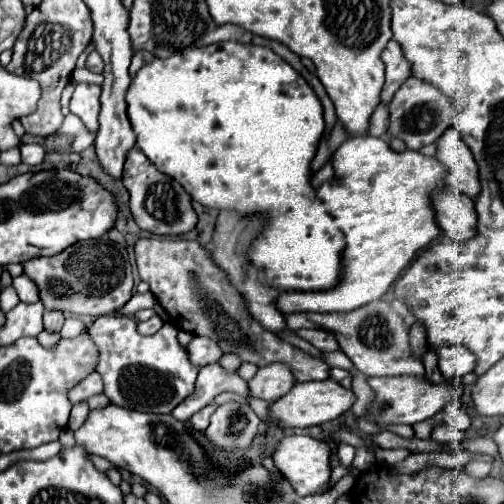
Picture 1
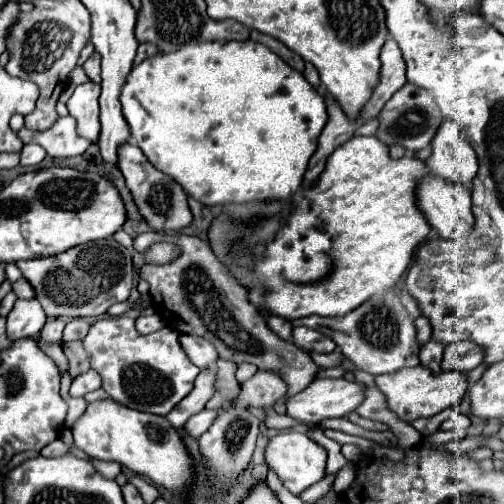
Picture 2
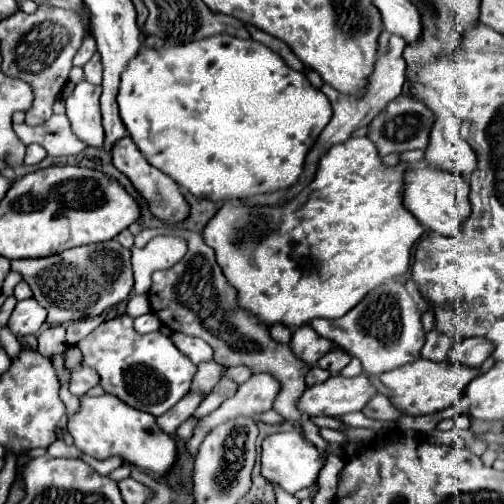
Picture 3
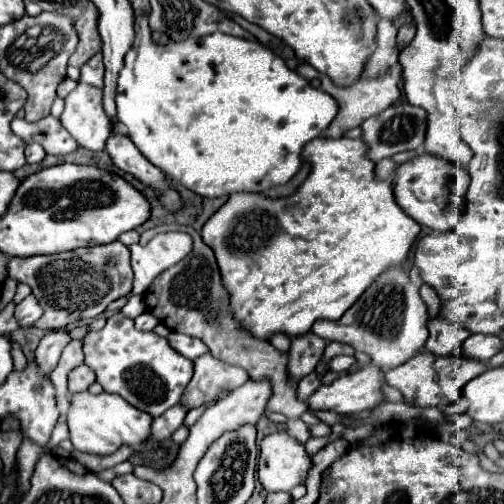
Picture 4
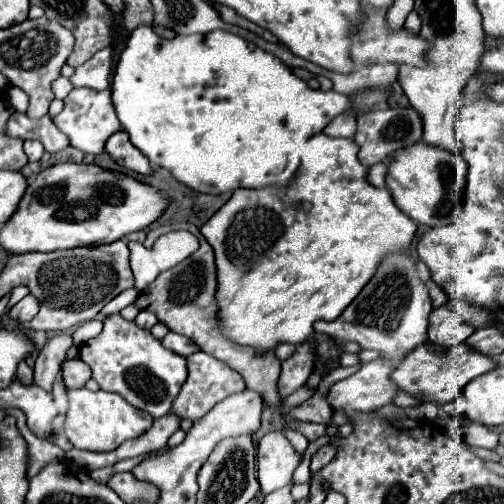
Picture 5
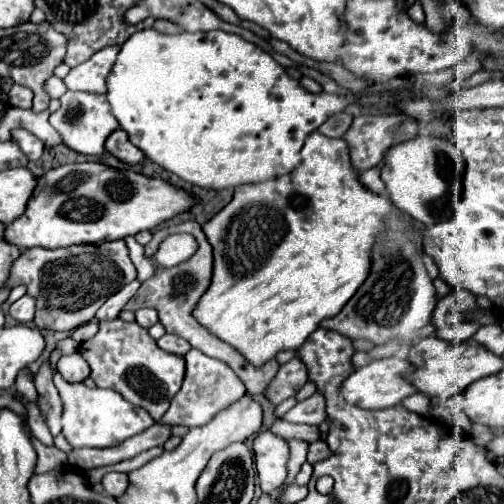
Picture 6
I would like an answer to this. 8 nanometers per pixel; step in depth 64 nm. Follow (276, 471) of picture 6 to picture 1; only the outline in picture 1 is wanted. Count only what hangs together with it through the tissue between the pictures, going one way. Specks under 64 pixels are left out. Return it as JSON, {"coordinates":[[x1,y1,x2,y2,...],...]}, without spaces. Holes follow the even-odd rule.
{"coordinates":[[286,436,274,450,274,464,276,468,292,480,292,486,300,496,308,494,324,494,330,488,330,474,332,474,332,450,326,442,314,440,310,436]]}

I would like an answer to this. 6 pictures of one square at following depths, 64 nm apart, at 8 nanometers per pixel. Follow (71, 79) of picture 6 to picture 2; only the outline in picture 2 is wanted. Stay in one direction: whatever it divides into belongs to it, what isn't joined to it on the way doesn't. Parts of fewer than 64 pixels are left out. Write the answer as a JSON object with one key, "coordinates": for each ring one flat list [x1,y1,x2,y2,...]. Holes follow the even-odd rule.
{"coordinates":[[92,54,86,62,84,62,84,70,90,76,92,82,100,82,100,56]]}

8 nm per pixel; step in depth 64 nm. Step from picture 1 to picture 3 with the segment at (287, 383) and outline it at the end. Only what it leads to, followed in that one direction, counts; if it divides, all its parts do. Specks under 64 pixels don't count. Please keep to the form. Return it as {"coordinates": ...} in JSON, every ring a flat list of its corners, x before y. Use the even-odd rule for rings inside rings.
{"coordinates":[[254,374,248,382,240,384,238,392,232,398,228,398,220,408,216,408,212,414,208,414,200,420,200,426,196,428,194,436,188,440,188,450,192,454,196,454,200,440,216,424,222,424,222,422,236,418,236,416,256,416,264,410,270,410,278,392,280,392,280,384,274,376]]}

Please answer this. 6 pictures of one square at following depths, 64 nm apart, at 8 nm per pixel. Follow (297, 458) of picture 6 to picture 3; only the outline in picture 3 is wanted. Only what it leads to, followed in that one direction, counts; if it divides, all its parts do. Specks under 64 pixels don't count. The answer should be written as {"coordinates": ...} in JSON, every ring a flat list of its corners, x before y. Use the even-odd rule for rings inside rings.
{"coordinates":[[152,228,142,230,136,236,134,246,146,246,154,236,174,234,188,242,186,256,174,264,172,268,158,270,152,274,152,288,148,292,152,312,168,326,172,332,182,332,190,336,198,336,206,340,214,348,214,360,222,366,250,366,252,372,268,372,280,384,280,396,274,400,274,410,288,420,300,420,300,412,296,412,296,400,306,390,306,372,310,370,300,358,294,356,288,344,276,342,268,328,246,308,238,304,238,292,228,284,222,274,214,250,204,242,204,238,196,232,188,232,184,228]]}

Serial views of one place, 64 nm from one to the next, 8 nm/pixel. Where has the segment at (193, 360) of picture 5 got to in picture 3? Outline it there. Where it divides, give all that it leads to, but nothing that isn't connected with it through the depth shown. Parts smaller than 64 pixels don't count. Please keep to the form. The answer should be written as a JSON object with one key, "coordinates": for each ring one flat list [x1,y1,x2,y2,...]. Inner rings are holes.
{"coordinates":[[214,360,210,364,200,364,198,372,194,376,194,382,192,382,192,392,198,390,198,392,208,394,222,374,224,374,222,366,218,366],[234,366,234,368,226,370,226,376,232,378,236,384,242,384,252,376,252,370,248,366]]}

